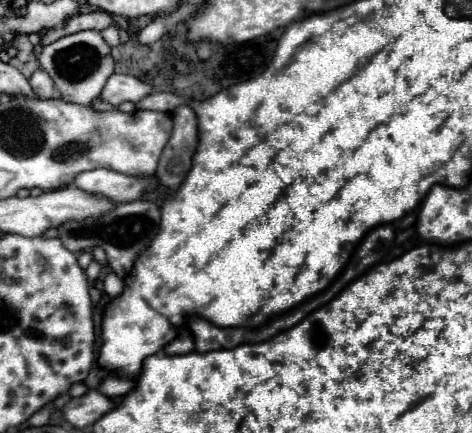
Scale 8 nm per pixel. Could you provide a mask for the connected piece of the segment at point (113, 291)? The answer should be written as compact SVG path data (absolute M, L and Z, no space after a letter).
M113 272L107 275L103 280L103 290L111 299L118 297L123 292L123 288L123 279L119 278Z

